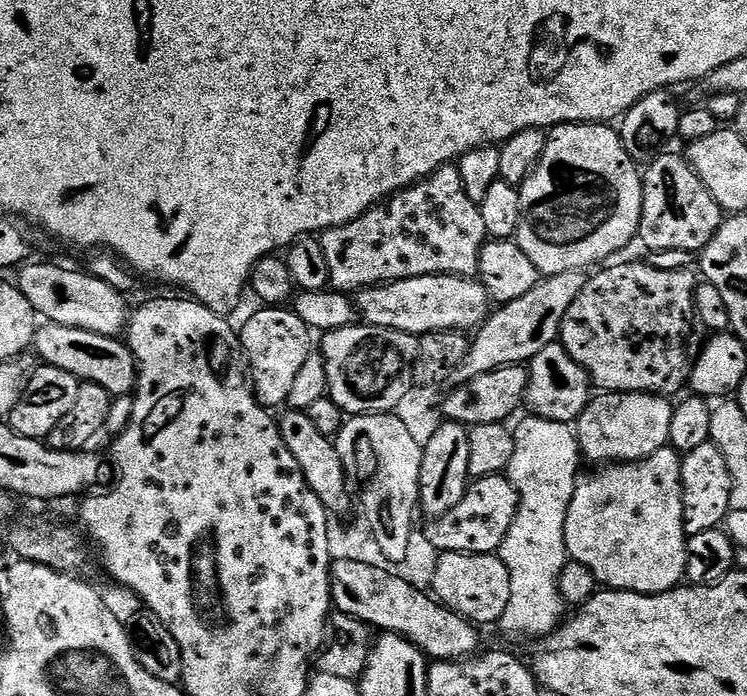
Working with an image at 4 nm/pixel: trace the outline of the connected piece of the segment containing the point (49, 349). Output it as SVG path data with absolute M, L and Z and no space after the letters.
M45 323L37 327L34 352L47 367L66 370L66 374L74 374L83 383L102 386L109 397L132 396L136 391L136 359L123 339L94 334L90 330Z

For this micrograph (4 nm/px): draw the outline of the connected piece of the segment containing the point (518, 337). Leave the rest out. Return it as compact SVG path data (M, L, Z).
M583 271L549 276L541 279L540 284L534 286L534 290L530 290L530 294L522 294L522 298L514 298L514 302L499 305L475 333L476 340L474 336L468 345L466 358L452 372L451 383L453 385L465 384L482 374L490 374L499 368L527 365L538 354L542 354L542 350L546 350L546 346L557 343L560 327L566 318L566 310L570 310L570 306L574 306L574 298L578 298L578 294L582 294L587 281L588 276Z

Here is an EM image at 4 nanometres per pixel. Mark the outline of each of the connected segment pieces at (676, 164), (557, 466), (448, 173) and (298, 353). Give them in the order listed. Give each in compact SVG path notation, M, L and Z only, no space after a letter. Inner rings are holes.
M661 154L647 165L643 173L642 218L640 219L639 243L648 247L649 253L662 251L690 251L699 254L714 238L720 224L726 218L723 208L714 202L710 190L698 178L691 164L683 155Z
M525 415L525 420L514 428L514 458L510 458L507 478L520 496L520 505L514 522L498 550L498 555L510 574L510 602L498 622L508 636L549 636L565 619L566 605L558 590L558 578L570 557L566 550L566 514L574 498L576 482L581 475L582 453L577 429L572 424L547 420L541 416Z
M455 163L445 164L436 172L430 173L425 180L418 184L413 184L411 188L404 188L400 192L395 192L393 196L362 213L358 218L346 222L337 228L328 228L318 236L322 251L326 254L326 263L330 265L330 285L335 291L345 294L355 294L362 288L374 288L377 284L391 284L393 280L405 280L415 276L467 276L475 277L478 273L478 258L483 250L486 241L489 239L486 230L486 222L482 222L480 205L470 202L470 197L466 195L466 189L462 187L462 174Z
M264 306L259 309L239 329L240 347L247 371L250 373L250 383L256 400L269 410L287 405L290 389L294 386L298 370L302 370L302 362L310 354L308 348L312 344L310 330L302 318L298 318L295 310L284 306Z

